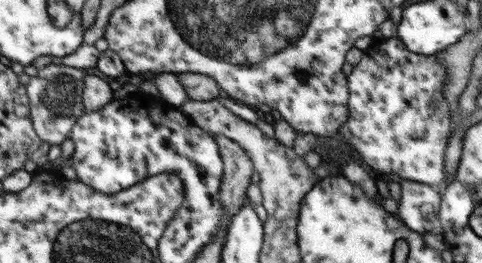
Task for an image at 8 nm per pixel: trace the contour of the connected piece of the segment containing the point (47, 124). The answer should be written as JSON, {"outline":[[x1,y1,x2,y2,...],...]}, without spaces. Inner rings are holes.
{"outline":[[51,64,38,69,37,76,30,78,27,92,30,93,34,131,43,142,61,145,65,138,70,136,73,125,84,113,82,94,86,76,87,74,79,68]]}

